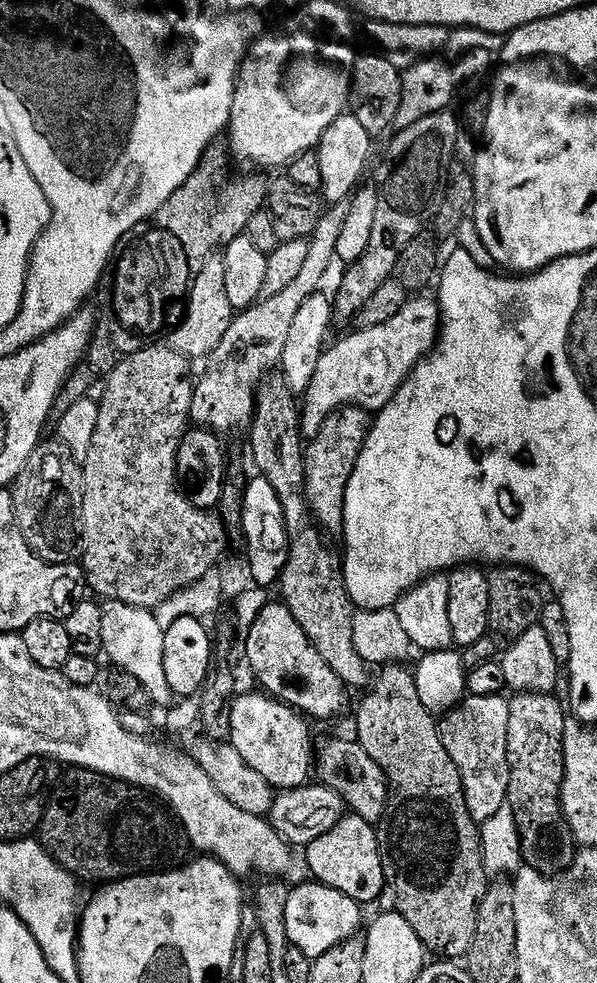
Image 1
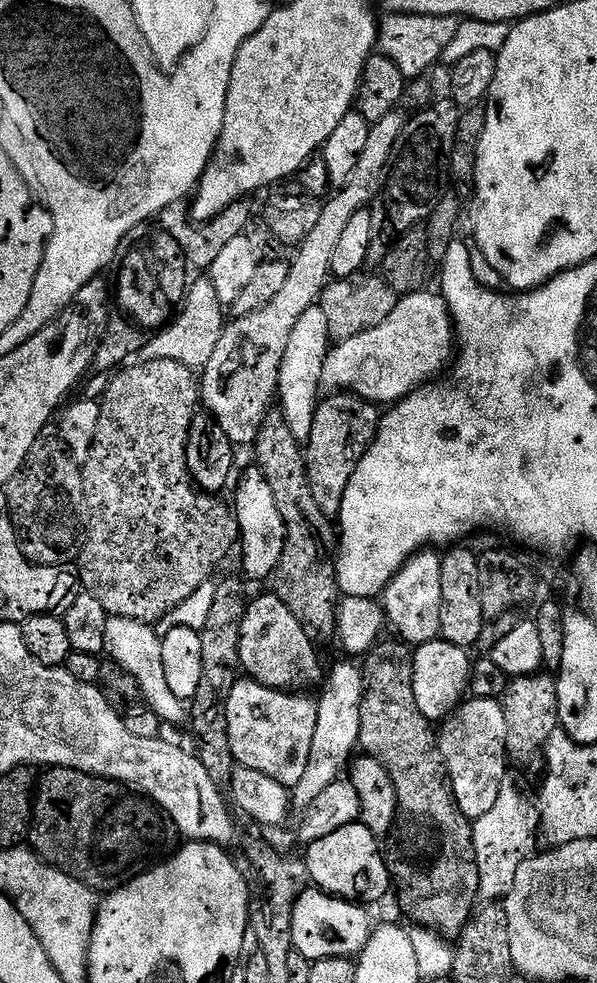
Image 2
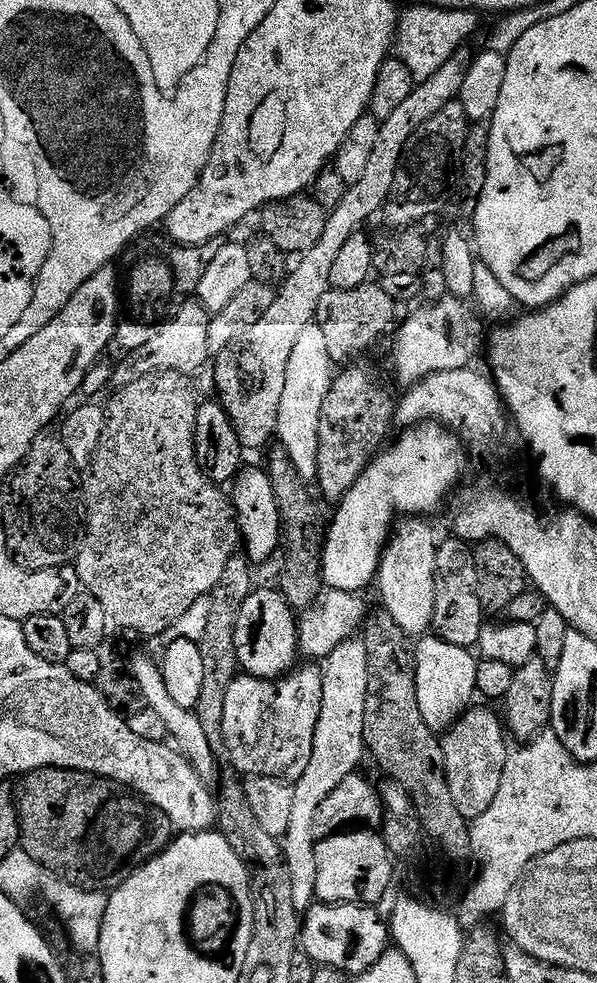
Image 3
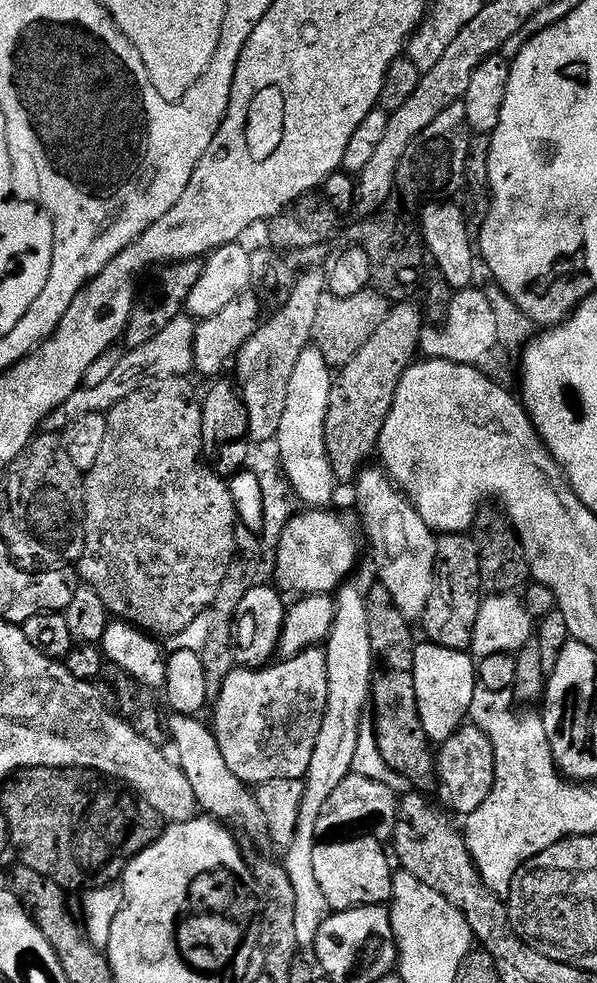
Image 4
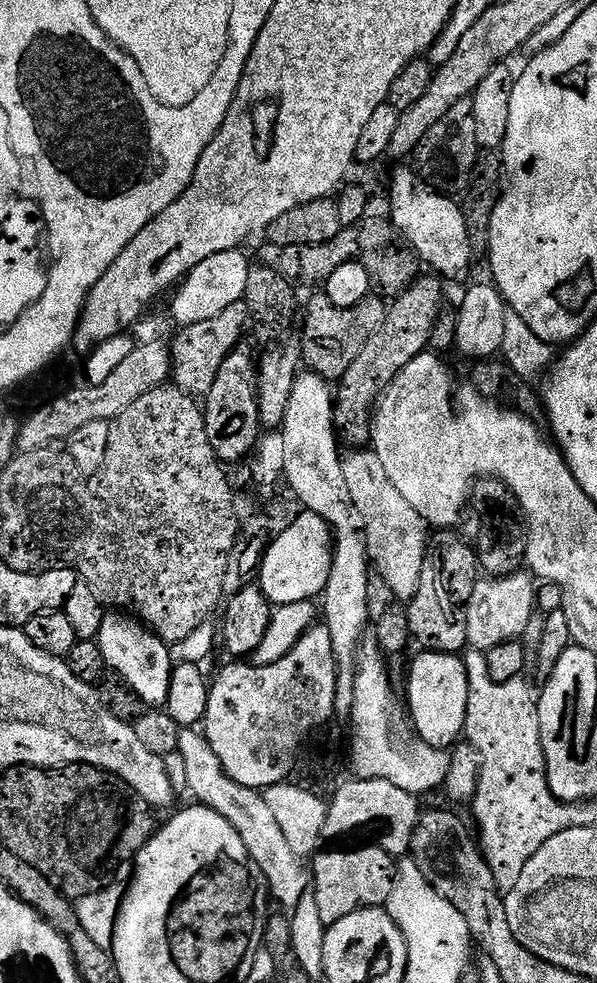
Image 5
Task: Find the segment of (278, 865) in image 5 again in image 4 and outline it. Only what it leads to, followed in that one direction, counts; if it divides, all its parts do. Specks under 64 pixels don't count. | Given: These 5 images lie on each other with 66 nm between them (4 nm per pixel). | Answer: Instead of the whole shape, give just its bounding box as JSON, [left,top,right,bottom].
[167,716,268,837]

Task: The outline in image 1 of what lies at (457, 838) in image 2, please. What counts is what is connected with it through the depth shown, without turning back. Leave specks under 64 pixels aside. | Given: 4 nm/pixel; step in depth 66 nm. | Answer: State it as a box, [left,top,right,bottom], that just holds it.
[354,663,490,960]

